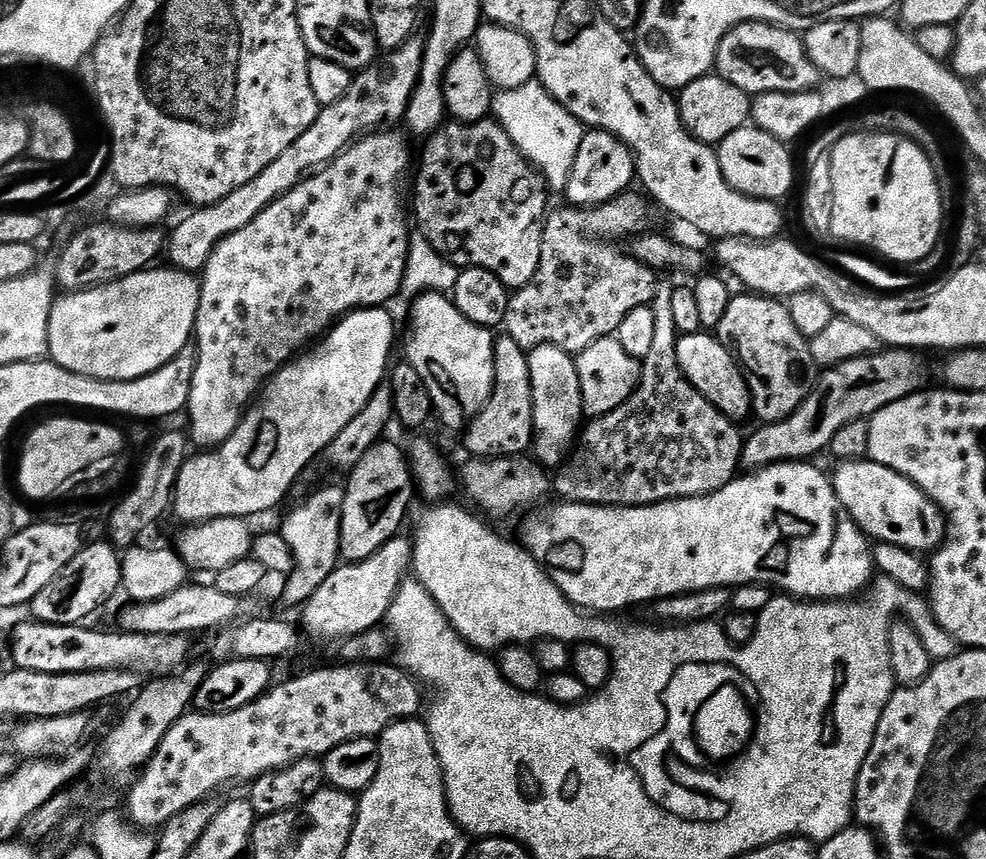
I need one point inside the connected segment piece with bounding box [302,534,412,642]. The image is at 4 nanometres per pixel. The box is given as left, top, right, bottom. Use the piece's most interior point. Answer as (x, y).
(357, 597)

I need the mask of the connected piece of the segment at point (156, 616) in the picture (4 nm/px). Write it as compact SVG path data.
M187 582L172 594L158 598L156 601L129 603L129 608L120 616L119 627L125 632L138 634L162 634L163 636L183 636L192 632L208 632L219 624L231 625L240 612L241 597L234 594L222 594L211 583L193 584Z

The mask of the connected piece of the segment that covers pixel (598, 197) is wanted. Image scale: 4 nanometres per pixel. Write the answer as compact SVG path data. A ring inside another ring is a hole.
M588 130L582 138L582 146L578 146L574 170L570 174L570 182L565 186L563 195L568 196L569 205L578 208L596 208L597 205L610 202L616 196L629 191L636 179L636 163L632 152L620 138L610 132Z

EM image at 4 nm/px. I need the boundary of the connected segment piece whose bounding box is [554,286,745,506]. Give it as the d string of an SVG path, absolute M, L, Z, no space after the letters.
M666 286L657 287L656 296L652 299L650 307L654 310L654 343L650 349L650 354L642 362L640 373L640 384L634 390L634 394L618 410L614 410L605 416L597 416L587 421L586 427L581 431L569 457L555 469L554 472L554 492L557 497L574 504L657 504L663 500L681 500L691 496L705 496L714 490L722 490L730 481L736 479L742 468L742 457L744 455L745 437L740 436L737 421L731 420L726 414L717 410L709 400L701 394L697 388L686 378L682 366L678 366L678 342L680 336L674 326L674 306L670 302L672 288Z

